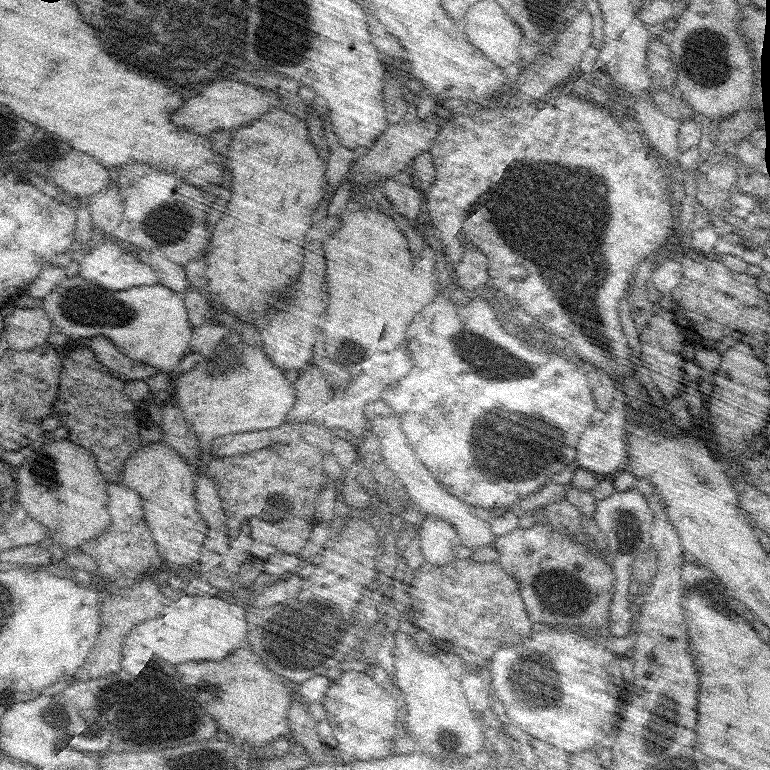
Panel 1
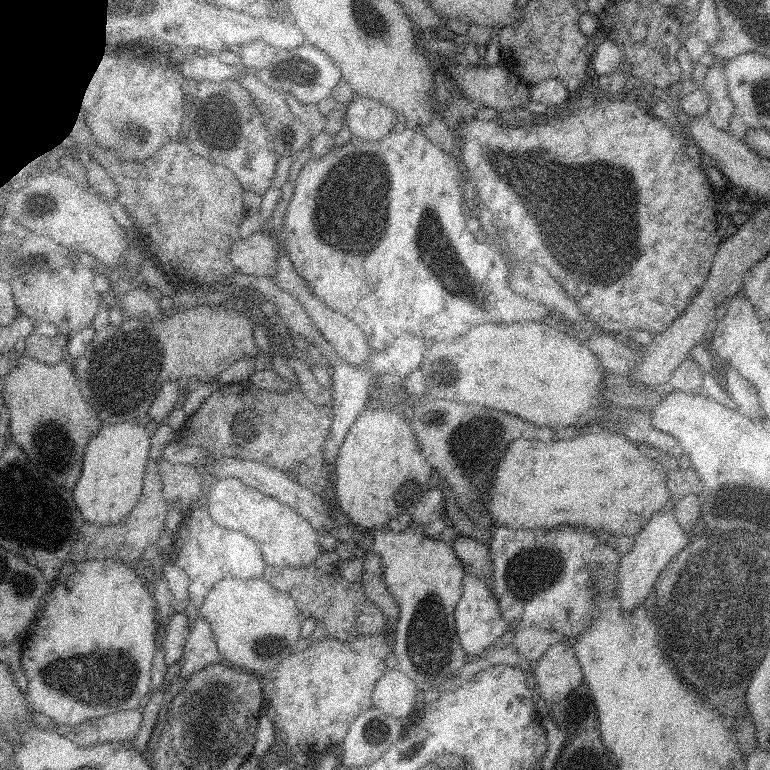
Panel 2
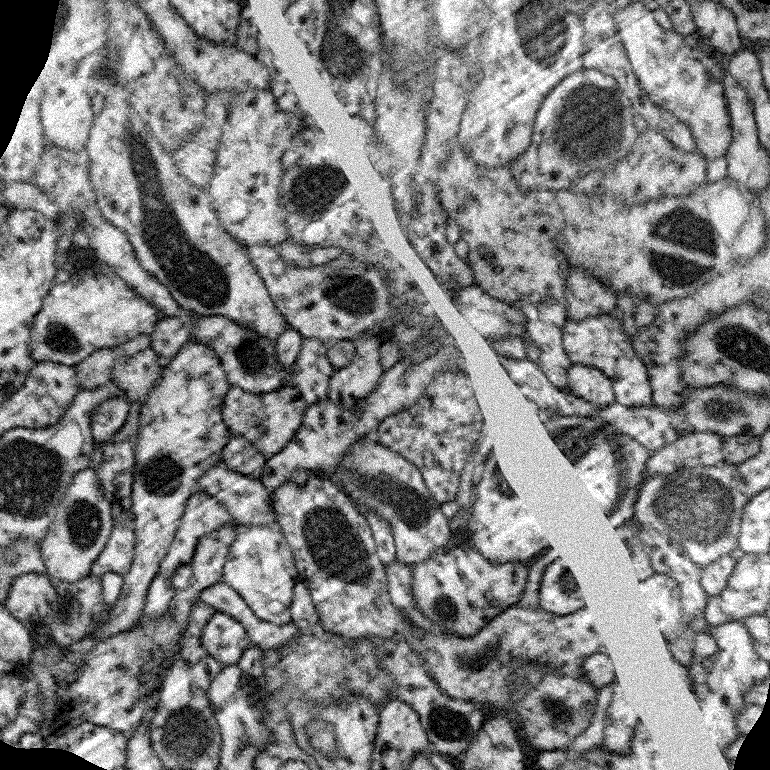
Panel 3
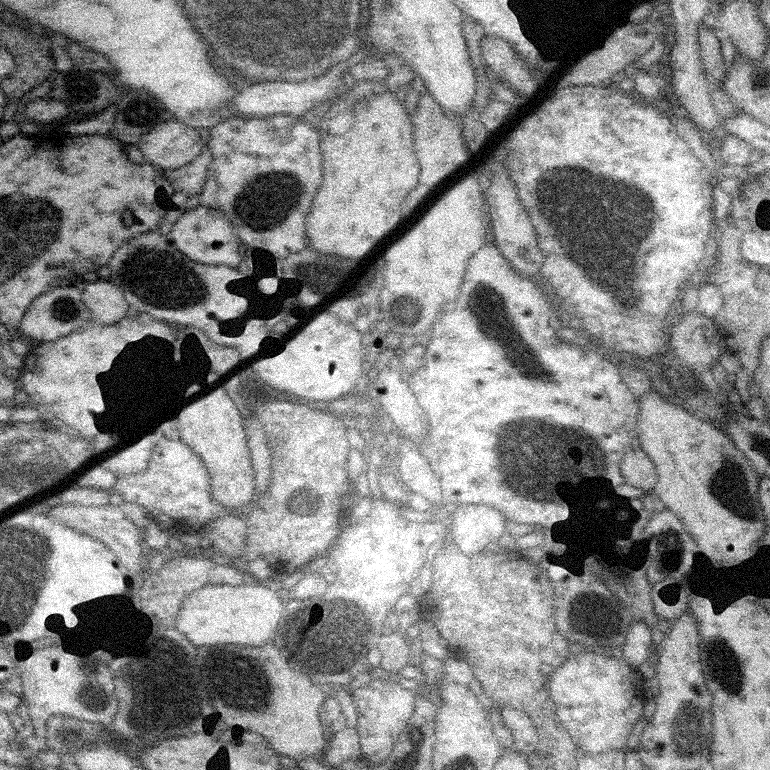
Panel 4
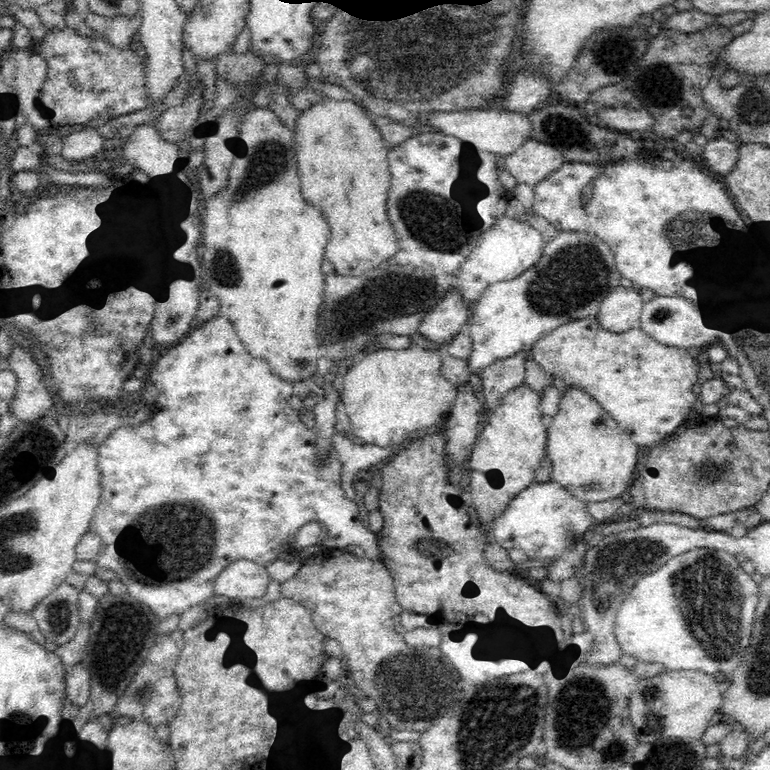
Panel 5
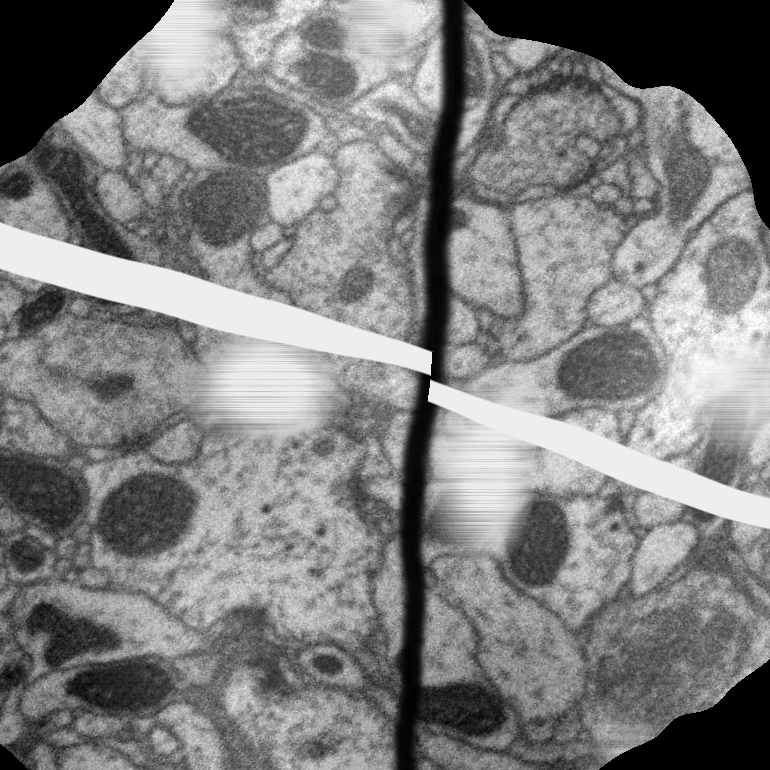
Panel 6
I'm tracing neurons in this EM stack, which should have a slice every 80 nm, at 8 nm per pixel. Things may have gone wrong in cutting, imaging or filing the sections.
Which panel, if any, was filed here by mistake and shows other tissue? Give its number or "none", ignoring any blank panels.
3

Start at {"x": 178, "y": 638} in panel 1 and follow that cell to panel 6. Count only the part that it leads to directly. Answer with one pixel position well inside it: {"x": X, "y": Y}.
{"x": 295, "y": 187}

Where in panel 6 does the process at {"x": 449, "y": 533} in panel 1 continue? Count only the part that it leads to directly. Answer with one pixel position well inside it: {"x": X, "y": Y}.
{"x": 178, "y": 443}

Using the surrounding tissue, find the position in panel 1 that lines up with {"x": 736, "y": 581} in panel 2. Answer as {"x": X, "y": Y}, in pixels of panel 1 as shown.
{"x": 206, "y": 18}

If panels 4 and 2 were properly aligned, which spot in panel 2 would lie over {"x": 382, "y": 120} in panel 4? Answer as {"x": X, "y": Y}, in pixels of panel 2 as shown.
{"x": 647, "y": 482}

